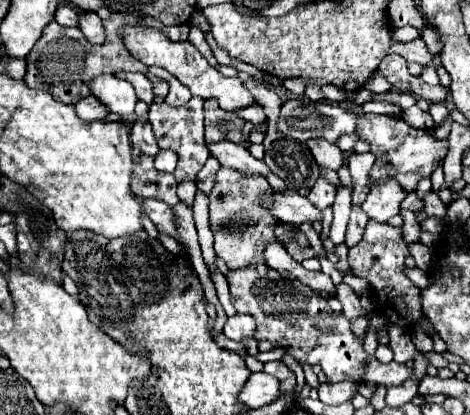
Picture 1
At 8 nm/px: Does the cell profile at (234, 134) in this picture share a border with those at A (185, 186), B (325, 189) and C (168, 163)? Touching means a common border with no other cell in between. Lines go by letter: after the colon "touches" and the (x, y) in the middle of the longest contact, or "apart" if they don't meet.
A: apart
B: apart
C: apart

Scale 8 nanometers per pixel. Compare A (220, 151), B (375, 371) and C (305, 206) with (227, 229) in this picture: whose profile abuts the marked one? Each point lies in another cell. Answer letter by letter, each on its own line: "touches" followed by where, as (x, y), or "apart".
A: touches (242, 173)
B: touches (246, 266)
C: touches (270, 208)

